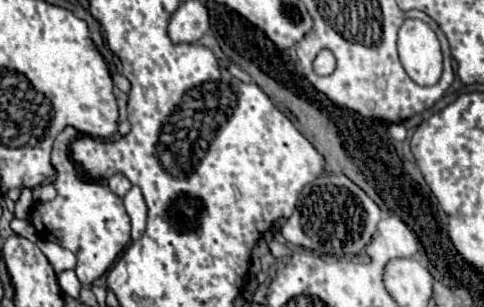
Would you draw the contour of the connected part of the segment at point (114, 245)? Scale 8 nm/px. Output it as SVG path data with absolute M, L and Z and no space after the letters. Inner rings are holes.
M67 127L53 145L51 163L55 167L56 177L53 182L57 189L57 197L53 201L47 201L39 207L35 207L33 213L33 225L39 235L47 241L55 241L61 247L69 249L77 257L77 277L81 285L89 285L95 279L99 279L111 263L117 259L117 255L125 249L125 245L131 241L129 235L129 215L123 207L123 199L111 193L111 189L105 183L85 180L79 175L79 169L71 163L69 157L69 145L77 139L79 131L73 127ZM63 153L67 158L63 159Z

